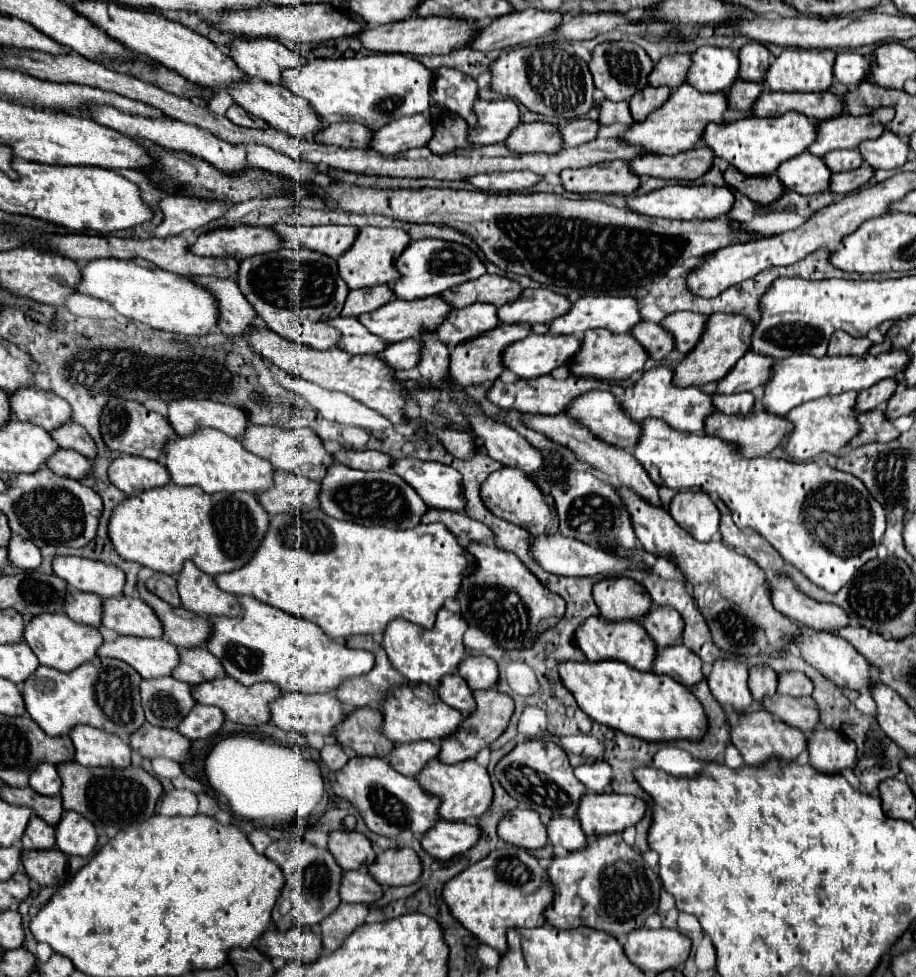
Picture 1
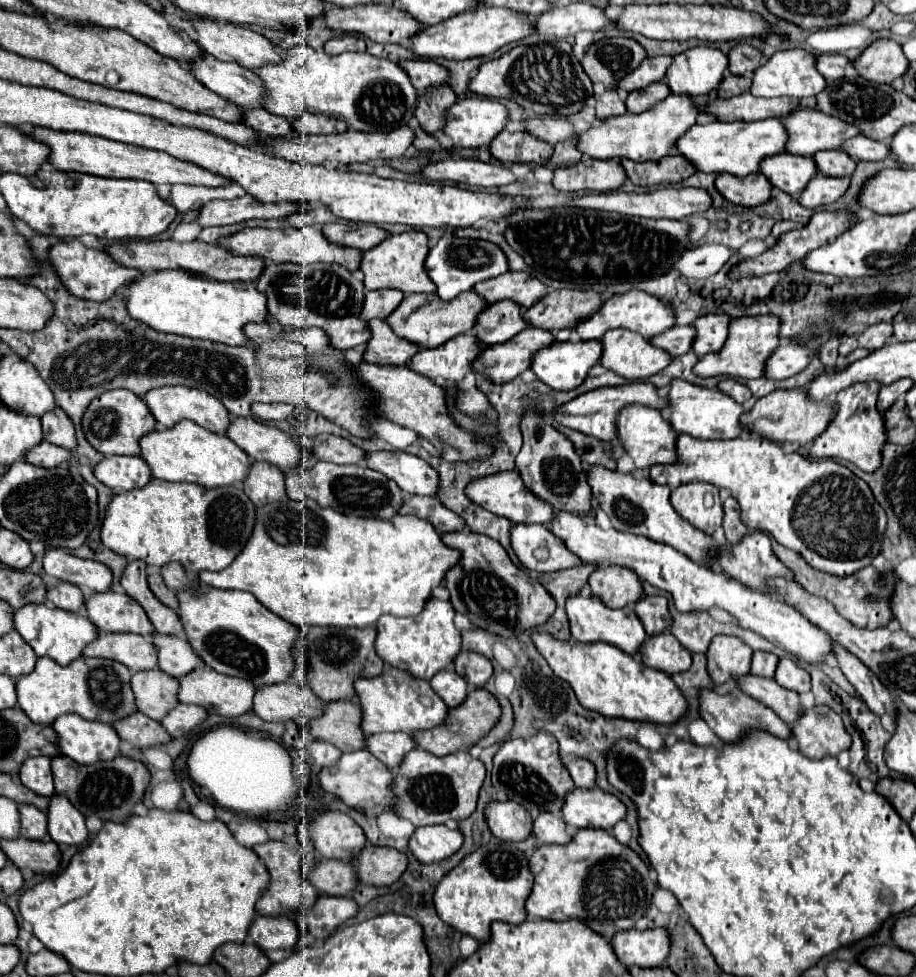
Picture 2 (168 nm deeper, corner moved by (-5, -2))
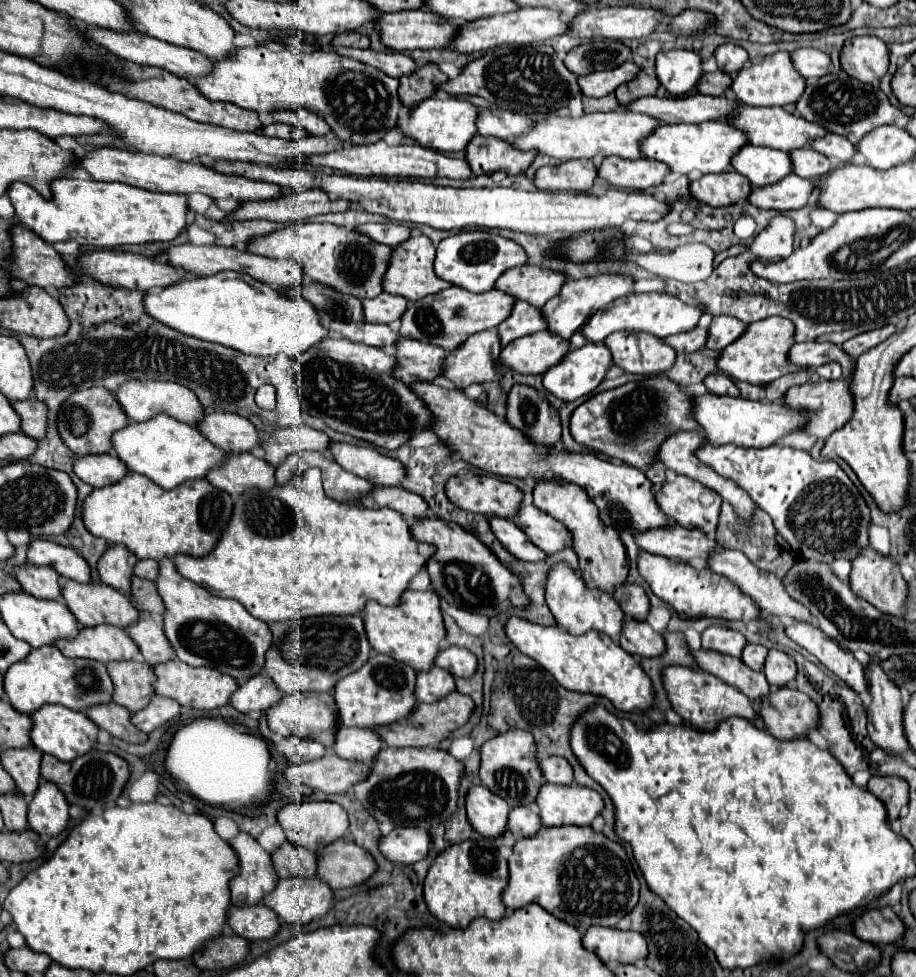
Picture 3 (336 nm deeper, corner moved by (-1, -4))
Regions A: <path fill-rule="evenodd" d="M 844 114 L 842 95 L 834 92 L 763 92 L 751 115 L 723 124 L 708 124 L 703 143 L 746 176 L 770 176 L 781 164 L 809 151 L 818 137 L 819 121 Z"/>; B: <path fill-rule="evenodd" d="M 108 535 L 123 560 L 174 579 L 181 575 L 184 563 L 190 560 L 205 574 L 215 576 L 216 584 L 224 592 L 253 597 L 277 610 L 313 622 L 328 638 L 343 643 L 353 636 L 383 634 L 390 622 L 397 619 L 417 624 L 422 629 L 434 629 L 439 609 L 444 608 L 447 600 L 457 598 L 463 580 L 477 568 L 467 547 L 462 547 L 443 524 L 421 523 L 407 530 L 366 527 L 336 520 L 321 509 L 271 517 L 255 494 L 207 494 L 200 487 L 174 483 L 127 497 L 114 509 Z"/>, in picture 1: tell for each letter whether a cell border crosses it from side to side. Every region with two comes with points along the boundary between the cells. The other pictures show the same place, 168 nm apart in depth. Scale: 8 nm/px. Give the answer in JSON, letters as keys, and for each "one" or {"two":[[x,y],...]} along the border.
{"A":{"two":[[750,115],[775,117],[786,111],[795,110],[818,121]]},"B":{"two":[[271,517],[265,535],[249,562],[237,570],[215,576]]}}

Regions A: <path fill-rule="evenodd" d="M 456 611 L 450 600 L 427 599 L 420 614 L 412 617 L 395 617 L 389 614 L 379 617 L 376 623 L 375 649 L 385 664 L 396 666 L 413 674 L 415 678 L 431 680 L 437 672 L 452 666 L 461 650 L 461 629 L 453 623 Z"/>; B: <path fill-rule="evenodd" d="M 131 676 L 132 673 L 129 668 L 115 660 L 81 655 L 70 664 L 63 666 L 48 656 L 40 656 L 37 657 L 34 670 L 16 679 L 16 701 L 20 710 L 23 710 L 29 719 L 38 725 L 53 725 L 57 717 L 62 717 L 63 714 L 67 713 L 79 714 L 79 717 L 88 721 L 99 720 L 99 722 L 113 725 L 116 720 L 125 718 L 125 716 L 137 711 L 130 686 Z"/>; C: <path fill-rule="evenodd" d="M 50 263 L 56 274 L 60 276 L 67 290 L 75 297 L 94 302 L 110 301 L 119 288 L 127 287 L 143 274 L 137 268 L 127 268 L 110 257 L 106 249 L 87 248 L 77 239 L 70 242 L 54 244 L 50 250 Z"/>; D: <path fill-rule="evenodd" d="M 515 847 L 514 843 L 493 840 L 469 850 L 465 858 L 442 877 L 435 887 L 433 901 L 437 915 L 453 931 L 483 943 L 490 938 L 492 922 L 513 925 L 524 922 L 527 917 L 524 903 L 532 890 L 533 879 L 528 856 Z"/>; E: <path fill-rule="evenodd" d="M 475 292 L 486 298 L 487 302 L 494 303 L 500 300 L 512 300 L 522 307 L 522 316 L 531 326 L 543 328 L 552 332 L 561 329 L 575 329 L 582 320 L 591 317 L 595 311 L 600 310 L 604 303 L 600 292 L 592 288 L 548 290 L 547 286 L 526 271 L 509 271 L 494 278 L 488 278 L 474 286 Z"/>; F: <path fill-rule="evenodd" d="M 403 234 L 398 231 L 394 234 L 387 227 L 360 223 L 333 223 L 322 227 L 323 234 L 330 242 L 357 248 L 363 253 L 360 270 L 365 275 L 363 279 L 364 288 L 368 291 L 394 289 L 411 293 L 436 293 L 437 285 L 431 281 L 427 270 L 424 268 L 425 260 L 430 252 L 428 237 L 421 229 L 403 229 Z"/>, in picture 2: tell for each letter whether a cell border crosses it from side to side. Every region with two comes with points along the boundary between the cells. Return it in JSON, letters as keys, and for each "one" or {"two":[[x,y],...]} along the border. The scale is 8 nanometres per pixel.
{"A":"one","B":"one","C":"one","D":"one","E":{"two":[[549,290],[543,297],[523,311]]},"F":{"two":[[392,234],[378,243],[364,253]]}}

